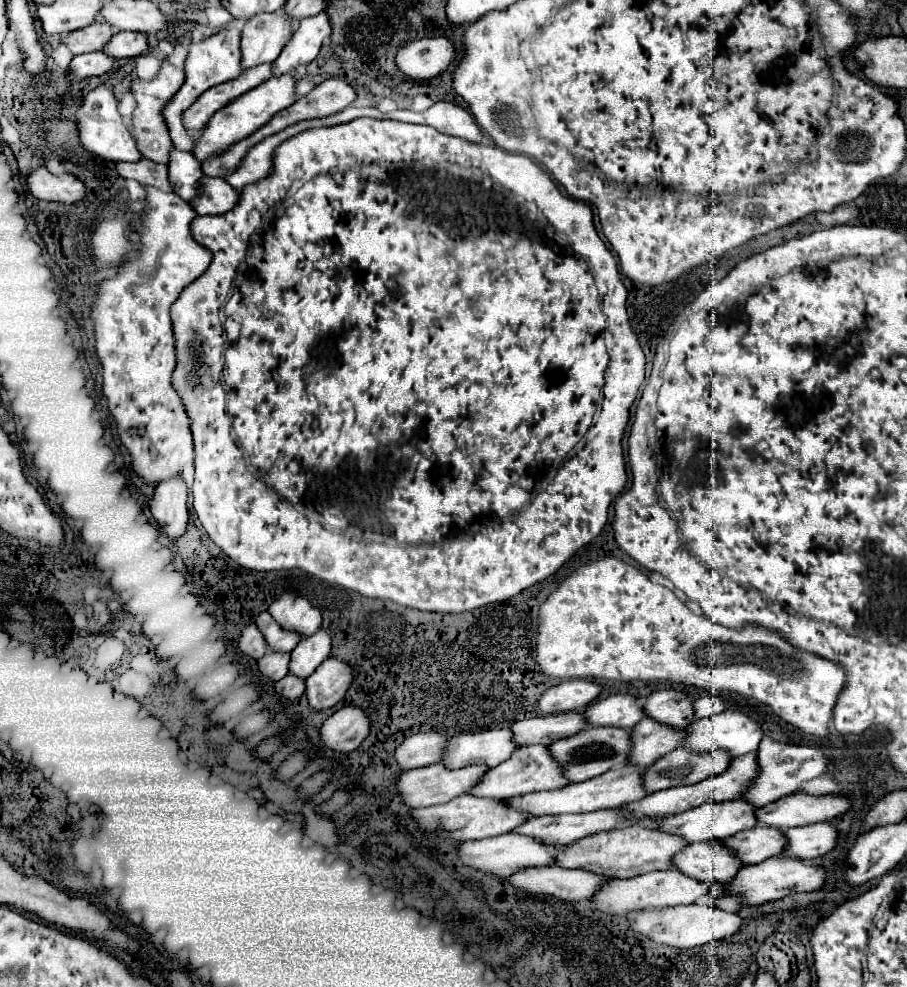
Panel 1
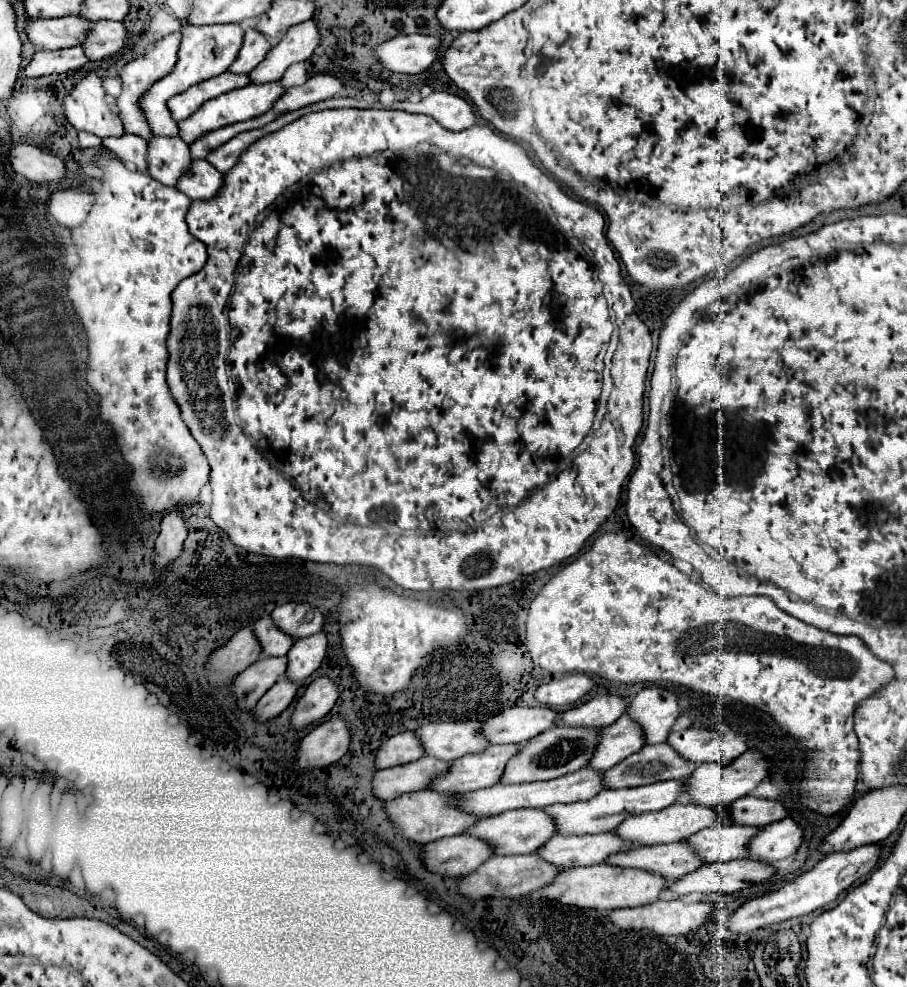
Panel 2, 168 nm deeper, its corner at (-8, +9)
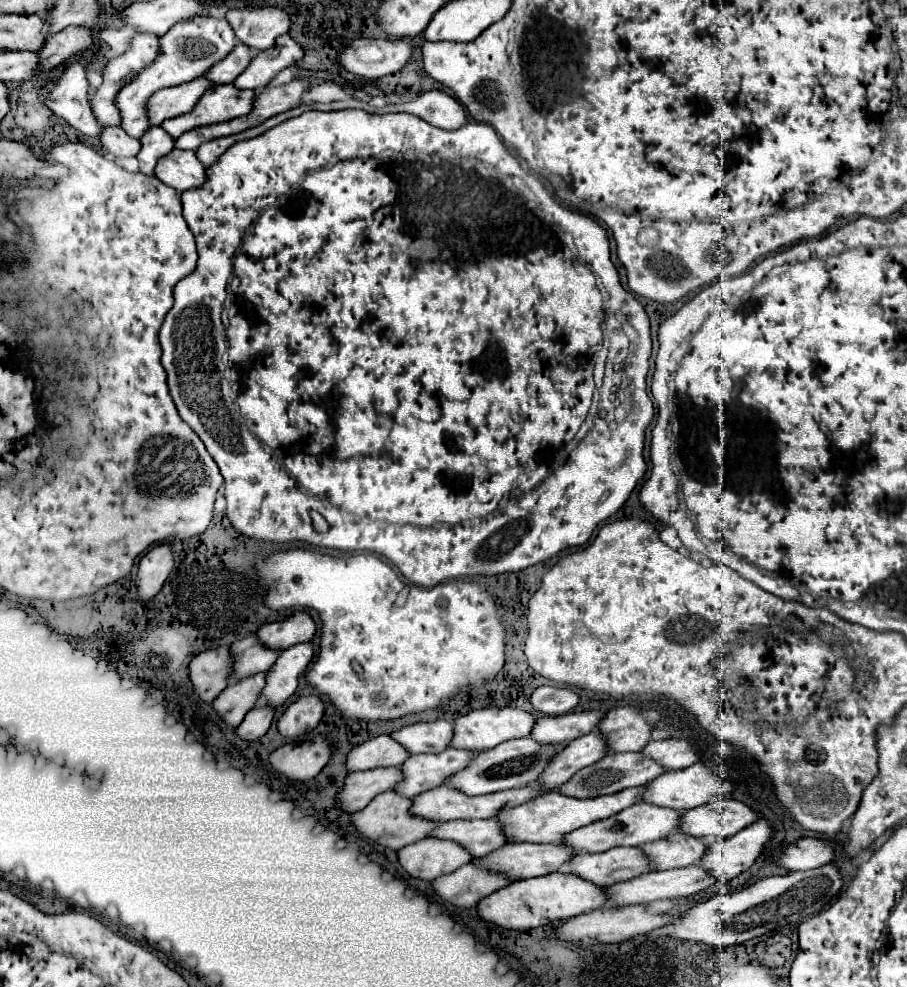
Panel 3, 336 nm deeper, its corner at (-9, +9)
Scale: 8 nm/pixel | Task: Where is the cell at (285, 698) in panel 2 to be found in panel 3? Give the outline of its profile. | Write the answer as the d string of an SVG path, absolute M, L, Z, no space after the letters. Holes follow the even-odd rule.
M260 705L260 707L250 709L250 713L244 717L240 727L236 729L238 737L244 739L244 741L260 739L270 729L274 713L276 713L276 709L270 707L270 705Z

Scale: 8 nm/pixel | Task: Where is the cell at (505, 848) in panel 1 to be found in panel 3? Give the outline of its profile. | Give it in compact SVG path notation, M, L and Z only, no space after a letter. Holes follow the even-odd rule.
M428 837L400 849L398 859L408 875L434 881L472 861L472 855L454 841Z

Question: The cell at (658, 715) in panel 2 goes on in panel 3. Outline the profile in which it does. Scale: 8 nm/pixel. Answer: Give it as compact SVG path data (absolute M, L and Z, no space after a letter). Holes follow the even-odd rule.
M636 707L610 709L598 725L600 733L608 737L608 751L642 751L652 733L652 725L644 719L644 713Z

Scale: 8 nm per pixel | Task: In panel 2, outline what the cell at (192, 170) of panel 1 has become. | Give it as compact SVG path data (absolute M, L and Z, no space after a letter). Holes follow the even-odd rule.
M151 137L147 141L147 173L159 183L175 185L189 163L189 147L181 137Z

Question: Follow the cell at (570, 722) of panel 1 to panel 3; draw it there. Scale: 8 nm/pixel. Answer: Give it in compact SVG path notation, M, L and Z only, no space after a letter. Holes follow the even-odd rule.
M488 707L488 709L478 709L470 711L454 721L454 739L452 747L456 749L470 749L470 751L484 751L492 749L504 741L518 739L518 737L528 737L532 733L532 725L536 725L536 717L524 709L512 709L512 707Z

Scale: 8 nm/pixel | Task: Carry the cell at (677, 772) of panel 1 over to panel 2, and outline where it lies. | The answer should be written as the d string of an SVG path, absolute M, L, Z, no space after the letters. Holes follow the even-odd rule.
M667 743L647 745L641 751L625 757L611 769L603 771L603 785L607 789L621 789L621 787L639 787L657 781L669 779L685 779L691 775L693 765L683 761Z

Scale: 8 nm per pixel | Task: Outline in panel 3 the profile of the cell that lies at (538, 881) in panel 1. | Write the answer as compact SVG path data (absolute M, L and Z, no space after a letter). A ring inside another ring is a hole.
M468 863L450 875L438 877L432 881L432 887L444 901L456 907L474 907L480 899L508 883L514 883L514 879L504 873L480 869L476 863Z

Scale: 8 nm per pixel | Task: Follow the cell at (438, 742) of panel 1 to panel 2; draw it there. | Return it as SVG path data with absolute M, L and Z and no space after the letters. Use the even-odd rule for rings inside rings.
M413 731L397 733L379 745L375 753L375 767L387 769L395 765L405 765L423 757L423 747L419 745Z

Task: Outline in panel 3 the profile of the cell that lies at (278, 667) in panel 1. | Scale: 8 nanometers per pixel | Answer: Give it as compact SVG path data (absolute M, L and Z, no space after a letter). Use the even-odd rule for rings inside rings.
M266 671L256 673L252 677L238 679L236 683L230 683L214 701L212 707L220 717L230 725L238 727L244 719L244 715L256 705L262 689L266 685Z

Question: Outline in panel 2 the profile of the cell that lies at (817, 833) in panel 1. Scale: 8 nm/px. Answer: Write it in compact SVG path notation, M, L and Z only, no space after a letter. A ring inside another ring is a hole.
M785 817L781 821L761 827L751 837L747 845L747 857L763 863L781 861L799 849L801 839L803 839L801 827L793 819Z

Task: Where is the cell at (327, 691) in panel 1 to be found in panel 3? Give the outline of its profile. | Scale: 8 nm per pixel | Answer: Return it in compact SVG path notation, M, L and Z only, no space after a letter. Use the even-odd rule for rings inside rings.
M318 695L298 697L278 719L278 731L290 739L304 737L320 723L322 715L324 715L324 703Z

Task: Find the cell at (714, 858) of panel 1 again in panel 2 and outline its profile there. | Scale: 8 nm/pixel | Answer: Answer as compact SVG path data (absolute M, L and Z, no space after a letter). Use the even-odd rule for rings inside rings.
M677 841L675 845L635 847L635 849L619 851L615 855L609 855L605 863L615 867L643 869L661 875L665 879L681 877L683 873L691 873L691 869L697 869L701 865L699 857L693 857L691 847L685 841Z

